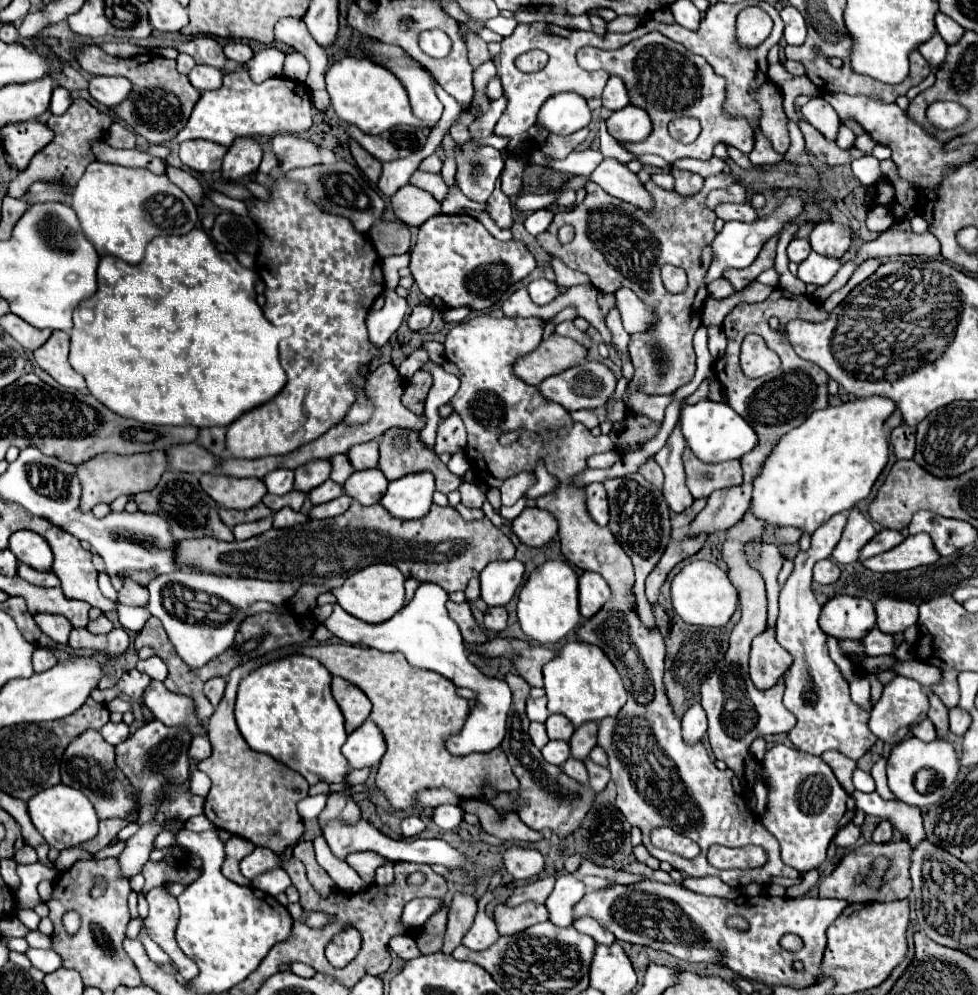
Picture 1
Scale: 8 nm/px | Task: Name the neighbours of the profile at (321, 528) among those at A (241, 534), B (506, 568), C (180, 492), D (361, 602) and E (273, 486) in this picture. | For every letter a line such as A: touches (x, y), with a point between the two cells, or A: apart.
A: touches (254, 536)
B: touches (492, 562)
C: touches (207, 536)
D: touches (368, 566)
E: apart

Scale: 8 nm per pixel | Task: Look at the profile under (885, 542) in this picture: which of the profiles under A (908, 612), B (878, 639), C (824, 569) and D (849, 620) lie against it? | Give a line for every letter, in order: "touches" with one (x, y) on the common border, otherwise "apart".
A: apart
B: apart
C: apart
D: apart

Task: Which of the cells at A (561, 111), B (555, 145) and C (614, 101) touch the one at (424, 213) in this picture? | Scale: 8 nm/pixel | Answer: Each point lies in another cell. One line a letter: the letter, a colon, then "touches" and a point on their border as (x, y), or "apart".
A: apart
B: apart
C: apart

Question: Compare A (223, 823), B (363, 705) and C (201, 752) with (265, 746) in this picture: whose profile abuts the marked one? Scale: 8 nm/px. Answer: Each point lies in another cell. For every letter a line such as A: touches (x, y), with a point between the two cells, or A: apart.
A: touches (244, 737)
B: touches (338, 706)
C: apart

